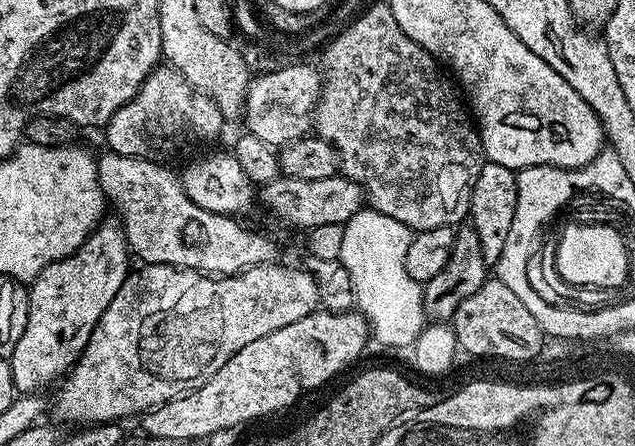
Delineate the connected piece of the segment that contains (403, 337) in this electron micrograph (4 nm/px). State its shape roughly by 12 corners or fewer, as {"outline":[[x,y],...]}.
{"outline":[[364,209],[337,259],[374,342],[414,348],[411,228]]}

